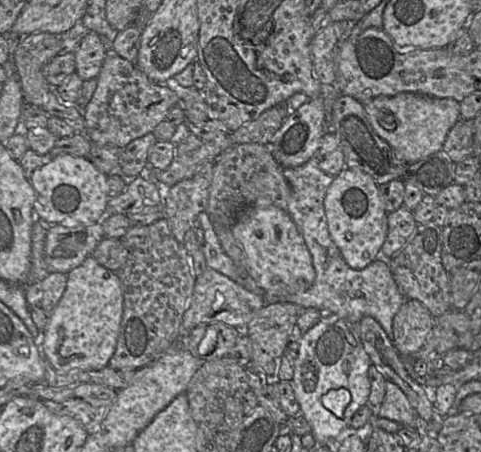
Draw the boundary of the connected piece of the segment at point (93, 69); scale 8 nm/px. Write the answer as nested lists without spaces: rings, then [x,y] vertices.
[[[80,20],[62,35],[74,45],[75,73],[82,80],[97,78],[106,53],[106,47],[99,34],[87,30]]]

